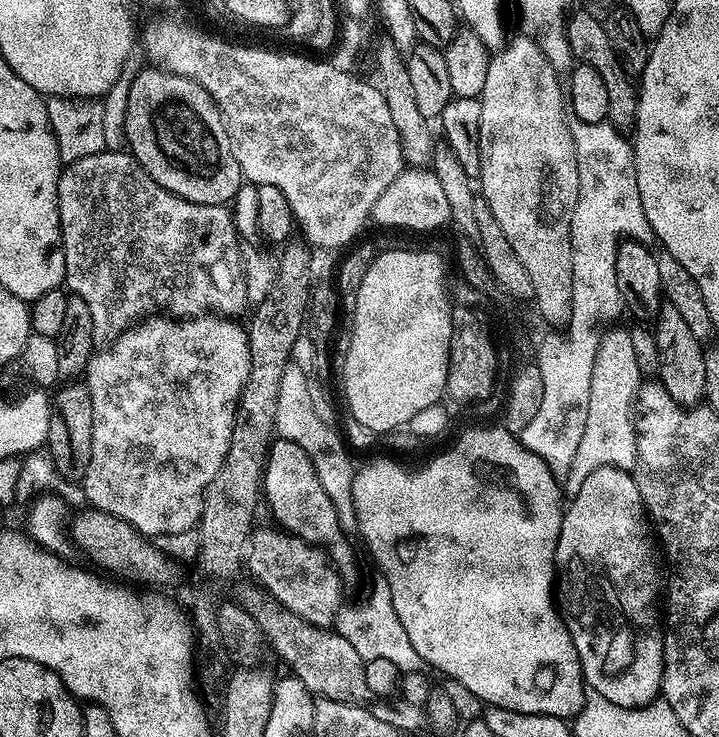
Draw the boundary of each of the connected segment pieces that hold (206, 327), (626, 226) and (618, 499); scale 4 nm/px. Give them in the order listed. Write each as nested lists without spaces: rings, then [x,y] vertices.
[[[152,314],[135,326],[127,328],[117,340],[113,340],[103,350],[93,351],[92,357],[86,361],[86,368],[88,368],[86,383],[90,402],[94,406],[94,438],[90,446],[90,466],[82,481],[84,496],[91,507],[130,522],[130,526],[134,526],[149,538],[180,536],[183,532],[190,531],[191,528],[193,531],[199,525],[200,515],[204,509],[204,491],[209,482],[218,474],[226,458],[226,450],[230,446],[230,434],[234,430],[236,407],[242,390],[246,386],[246,378],[250,374],[248,333],[243,323],[236,323],[240,322],[225,318],[220,314],[201,314],[184,319],[169,318],[164,314]]]
[[[575,118],[569,119],[568,129],[574,138],[574,150],[578,162],[578,202],[570,222],[570,246],[572,247],[572,269],[574,270],[574,290],[572,301],[580,308],[592,308],[592,312],[608,312],[616,320],[621,315],[622,305],[616,281],[616,245],[621,238],[631,238],[641,242],[653,239],[650,222],[642,210],[642,194],[638,194],[636,167],[632,157],[632,144],[624,141],[619,131],[611,124],[591,124]]]
[[[605,466],[594,470],[594,474],[590,474],[582,482],[582,486],[577,492],[571,493],[569,502],[567,501],[566,507],[564,508],[564,517],[560,523],[560,533],[558,534],[558,542],[556,543],[556,576],[558,577],[558,611],[564,621],[566,627],[570,630],[570,638],[574,638],[574,650],[578,650],[578,658],[580,659],[580,665],[584,671],[584,682],[585,685],[591,691],[602,694],[602,698],[606,698],[606,702],[610,702],[614,706],[622,706],[623,708],[642,708],[646,704],[652,703],[653,700],[657,699],[661,695],[662,689],[660,687],[660,679],[664,676],[664,634],[662,631],[662,620],[656,617],[656,599],[661,599],[662,588],[660,592],[660,568],[656,565],[656,548],[658,552],[658,544],[654,539],[653,529],[650,527],[650,517],[647,512],[644,511],[644,503],[640,497],[640,491],[636,485],[636,477],[631,471],[623,472],[620,468],[612,468],[613,466]]]

